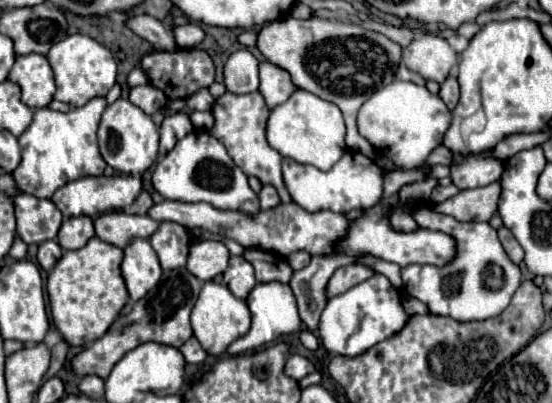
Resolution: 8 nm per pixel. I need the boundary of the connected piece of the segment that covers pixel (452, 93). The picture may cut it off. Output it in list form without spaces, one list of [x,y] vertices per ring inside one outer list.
[[[449,74],[447,80],[441,84],[439,96],[447,104],[449,110],[453,110],[457,106],[457,102],[459,102],[459,84],[457,84],[457,76],[455,74]]]

